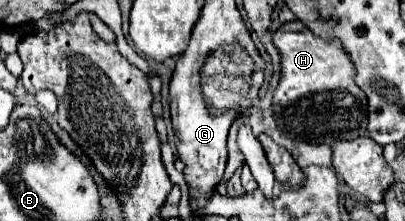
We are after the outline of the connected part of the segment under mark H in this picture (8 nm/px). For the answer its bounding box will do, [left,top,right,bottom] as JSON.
[273,20,369,146]

